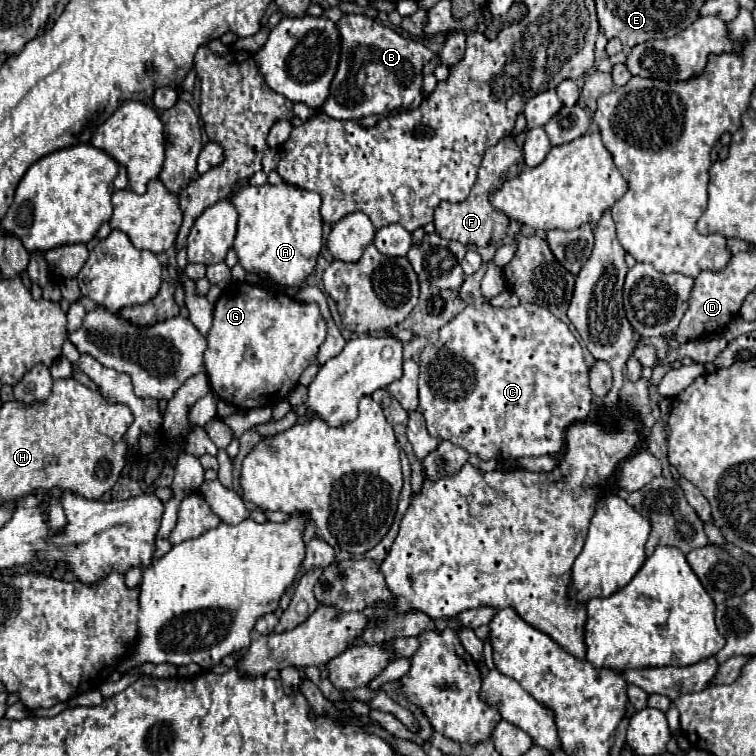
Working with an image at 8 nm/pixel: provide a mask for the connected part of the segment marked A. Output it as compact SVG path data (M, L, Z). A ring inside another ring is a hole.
M286 182L278 186L242 184L232 196L232 204L240 216L234 240L234 250L240 266L246 272L268 276L276 284L302 288L306 284L306 278L316 270L318 254L322 250L320 196Z

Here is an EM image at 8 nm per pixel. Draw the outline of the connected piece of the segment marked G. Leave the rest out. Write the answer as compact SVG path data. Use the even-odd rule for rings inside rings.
M234 282L230 284L214 306L214 324L208 332L208 350L204 352L206 374L214 396L236 406L238 410L252 410L262 406L276 406L296 388L300 374L316 362L316 352L328 336L328 324L318 304L294 302L284 294L270 294L264 288Z

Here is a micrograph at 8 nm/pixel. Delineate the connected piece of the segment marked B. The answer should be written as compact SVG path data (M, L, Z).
M362 14L342 16L338 30L342 38L340 66L322 112L336 120L352 120L360 126L374 126L390 114L414 110L422 104L422 66L432 58L432 52L424 44L402 38L392 28Z

